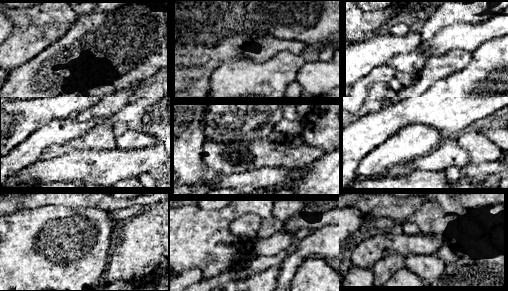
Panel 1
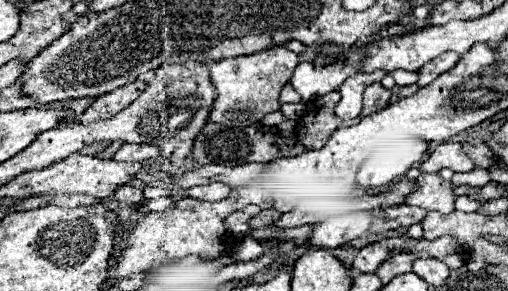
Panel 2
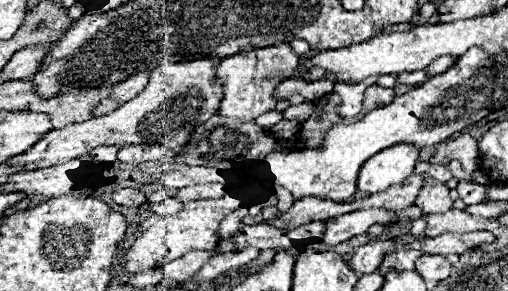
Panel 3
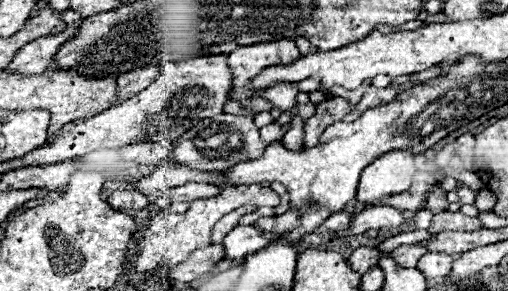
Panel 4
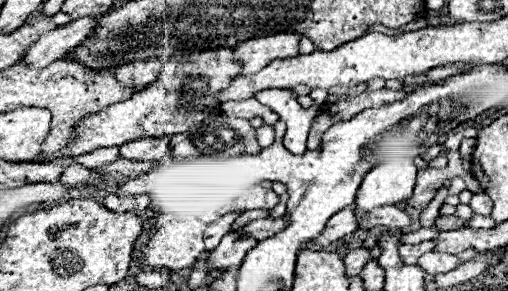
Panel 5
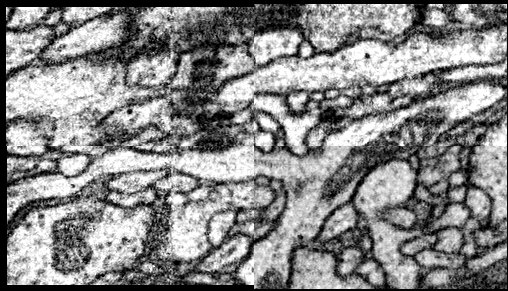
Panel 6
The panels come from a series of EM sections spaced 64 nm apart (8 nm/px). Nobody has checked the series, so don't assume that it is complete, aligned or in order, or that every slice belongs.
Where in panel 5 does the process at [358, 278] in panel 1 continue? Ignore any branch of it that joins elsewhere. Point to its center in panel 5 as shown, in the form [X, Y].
[374, 277]

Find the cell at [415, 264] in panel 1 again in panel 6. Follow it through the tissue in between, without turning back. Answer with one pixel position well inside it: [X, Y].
[430, 259]

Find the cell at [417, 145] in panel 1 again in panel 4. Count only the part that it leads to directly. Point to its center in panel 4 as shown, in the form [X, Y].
[391, 174]

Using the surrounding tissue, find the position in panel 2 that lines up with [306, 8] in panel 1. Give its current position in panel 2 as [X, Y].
[301, 7]

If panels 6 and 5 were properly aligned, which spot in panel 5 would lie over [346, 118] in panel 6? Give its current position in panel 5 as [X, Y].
[347, 115]

